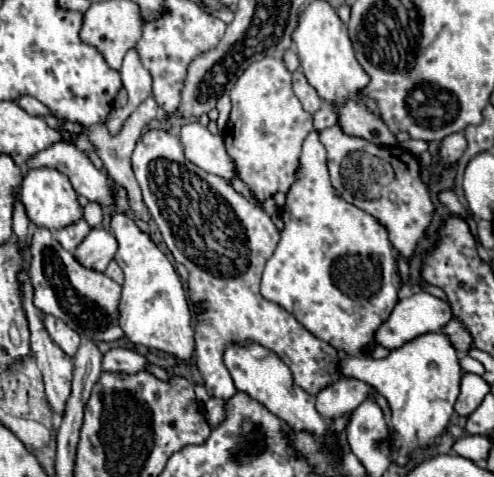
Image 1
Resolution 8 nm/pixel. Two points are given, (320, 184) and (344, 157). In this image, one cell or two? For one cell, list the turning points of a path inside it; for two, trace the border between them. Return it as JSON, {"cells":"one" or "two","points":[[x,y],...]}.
{"cells":"two","points":[[319,133],[320,142],[324,145],[327,152],[330,182],[335,191],[337,191],[337,195],[354,206]]}

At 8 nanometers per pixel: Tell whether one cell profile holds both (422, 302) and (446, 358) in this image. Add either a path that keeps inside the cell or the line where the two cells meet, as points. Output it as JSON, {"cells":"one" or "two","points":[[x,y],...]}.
{"cells":"two","points":[[391,351],[400,348],[406,342],[410,342],[410,340],[414,340],[414,338],[422,334],[426,334],[426,332],[441,331]]}

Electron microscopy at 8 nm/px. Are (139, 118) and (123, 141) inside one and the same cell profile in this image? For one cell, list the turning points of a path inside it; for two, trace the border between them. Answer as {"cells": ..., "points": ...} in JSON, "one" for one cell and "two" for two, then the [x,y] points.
{"cells":"one","points":[[131,130]]}

